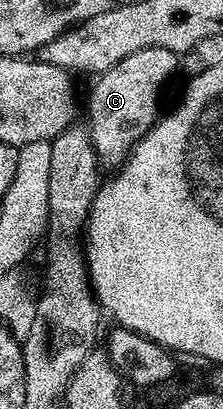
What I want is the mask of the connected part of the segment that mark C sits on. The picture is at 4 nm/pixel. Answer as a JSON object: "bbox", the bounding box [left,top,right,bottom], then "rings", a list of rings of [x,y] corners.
{"bbox":[87,48,180,166],"rings":[[[164,48],[137,50],[137,54],[129,54],[129,58],[121,58],[117,66],[105,70],[96,79],[99,81],[91,88],[91,101],[88,102],[87,108],[91,111],[89,127],[95,152],[99,155],[100,165],[118,166],[122,164],[135,149],[135,143],[159,121],[161,117],[159,107],[163,104],[163,91],[166,90],[167,83],[174,78],[175,71],[179,68],[179,60],[180,57],[173,50]]]}

